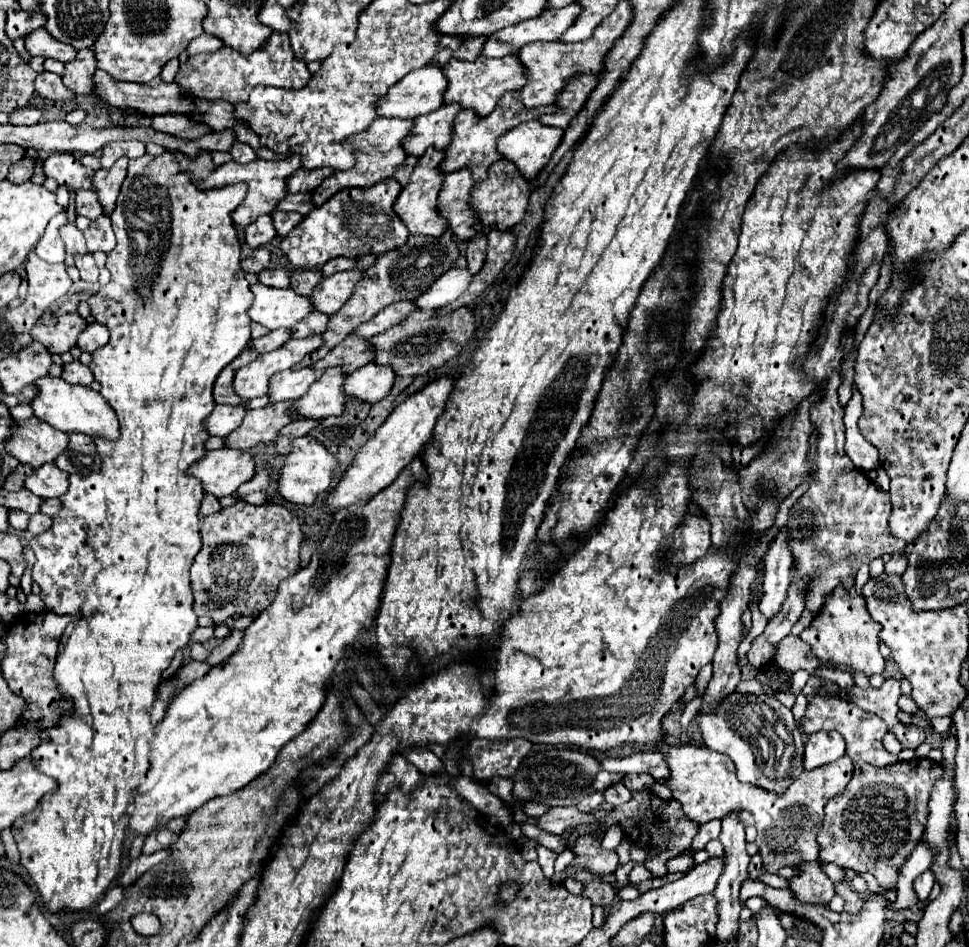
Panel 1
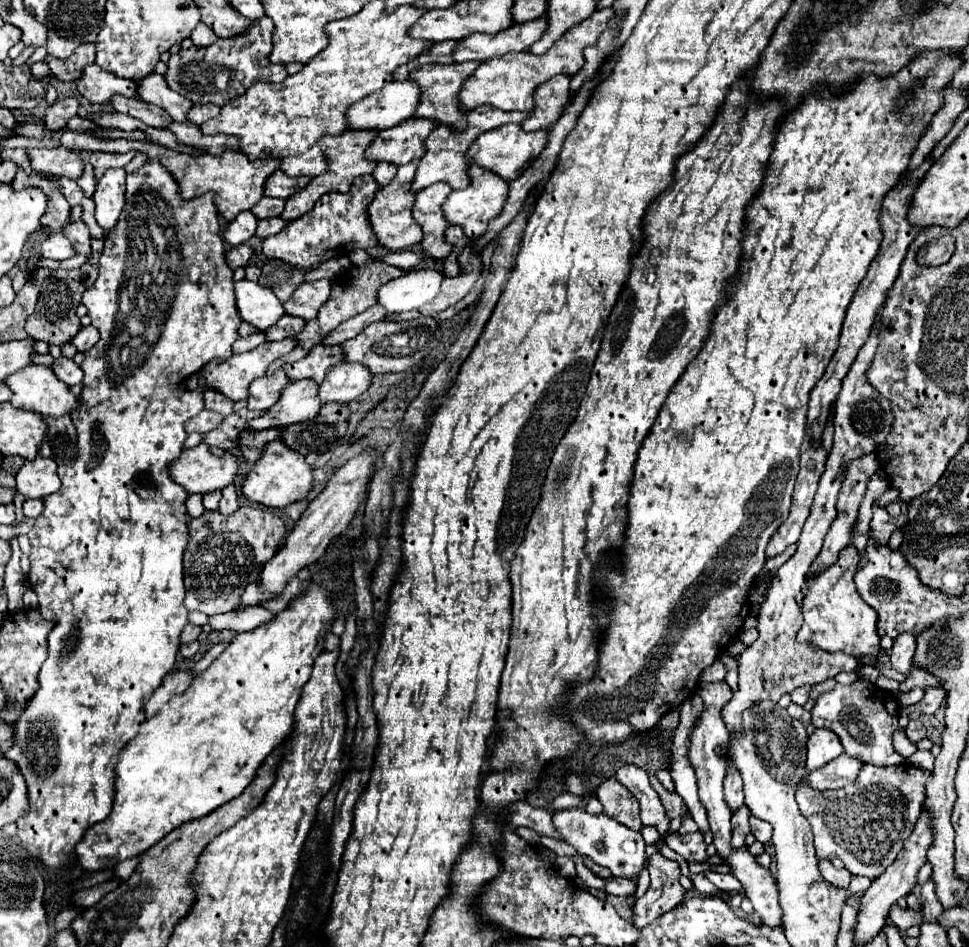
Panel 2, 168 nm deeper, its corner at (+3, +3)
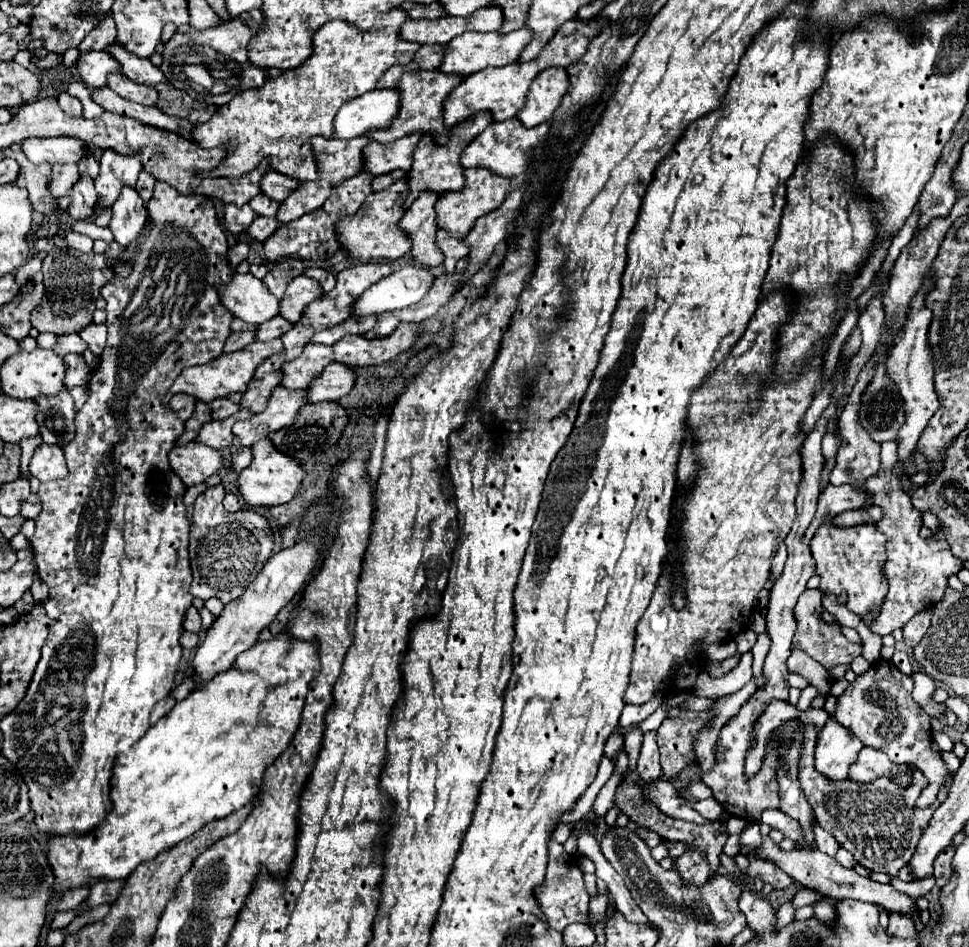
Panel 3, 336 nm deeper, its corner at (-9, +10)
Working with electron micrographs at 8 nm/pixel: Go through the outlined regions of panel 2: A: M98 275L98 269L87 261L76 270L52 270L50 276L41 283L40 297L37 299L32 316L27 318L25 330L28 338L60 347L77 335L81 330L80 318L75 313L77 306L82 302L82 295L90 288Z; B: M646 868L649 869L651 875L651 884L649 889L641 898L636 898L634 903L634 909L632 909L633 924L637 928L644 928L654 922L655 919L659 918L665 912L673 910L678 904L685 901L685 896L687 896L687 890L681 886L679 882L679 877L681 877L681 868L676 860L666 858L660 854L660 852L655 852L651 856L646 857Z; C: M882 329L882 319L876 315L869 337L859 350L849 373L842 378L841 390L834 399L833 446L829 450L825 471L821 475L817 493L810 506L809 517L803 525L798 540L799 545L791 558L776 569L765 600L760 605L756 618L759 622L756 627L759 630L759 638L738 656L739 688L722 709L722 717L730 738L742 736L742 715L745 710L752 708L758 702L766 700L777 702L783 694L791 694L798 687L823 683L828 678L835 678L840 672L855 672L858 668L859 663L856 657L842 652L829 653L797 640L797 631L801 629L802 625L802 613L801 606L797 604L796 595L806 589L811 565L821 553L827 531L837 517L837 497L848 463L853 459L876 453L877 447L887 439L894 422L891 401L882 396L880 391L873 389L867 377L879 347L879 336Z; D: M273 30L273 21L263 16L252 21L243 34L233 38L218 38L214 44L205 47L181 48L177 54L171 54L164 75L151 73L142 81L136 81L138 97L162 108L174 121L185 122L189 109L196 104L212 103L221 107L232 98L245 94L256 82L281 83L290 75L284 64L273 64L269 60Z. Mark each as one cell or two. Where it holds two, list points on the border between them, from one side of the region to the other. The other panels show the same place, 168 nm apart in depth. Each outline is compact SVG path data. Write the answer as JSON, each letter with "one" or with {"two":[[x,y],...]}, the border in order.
{"A":"one","B":"one","C":"one","D":{"two":[[164,75],[163,79],[166,85],[186,97],[193,105]]}}

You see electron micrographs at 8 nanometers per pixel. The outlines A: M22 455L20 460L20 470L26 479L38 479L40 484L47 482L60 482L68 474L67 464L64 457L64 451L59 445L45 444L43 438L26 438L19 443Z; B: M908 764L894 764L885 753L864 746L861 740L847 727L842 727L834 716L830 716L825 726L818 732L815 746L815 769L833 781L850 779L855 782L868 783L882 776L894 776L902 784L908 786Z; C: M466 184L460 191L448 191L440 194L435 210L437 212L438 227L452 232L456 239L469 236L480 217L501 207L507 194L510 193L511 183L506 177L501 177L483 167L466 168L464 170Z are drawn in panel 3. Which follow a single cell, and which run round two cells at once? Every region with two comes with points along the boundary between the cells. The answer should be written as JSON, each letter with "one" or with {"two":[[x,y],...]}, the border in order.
{"A":{"two":[[43,442],[33,451],[28,462],[28,470],[32,477]]},"B":{"two":[[864,746],[848,767],[848,777]]},"C":"one"}

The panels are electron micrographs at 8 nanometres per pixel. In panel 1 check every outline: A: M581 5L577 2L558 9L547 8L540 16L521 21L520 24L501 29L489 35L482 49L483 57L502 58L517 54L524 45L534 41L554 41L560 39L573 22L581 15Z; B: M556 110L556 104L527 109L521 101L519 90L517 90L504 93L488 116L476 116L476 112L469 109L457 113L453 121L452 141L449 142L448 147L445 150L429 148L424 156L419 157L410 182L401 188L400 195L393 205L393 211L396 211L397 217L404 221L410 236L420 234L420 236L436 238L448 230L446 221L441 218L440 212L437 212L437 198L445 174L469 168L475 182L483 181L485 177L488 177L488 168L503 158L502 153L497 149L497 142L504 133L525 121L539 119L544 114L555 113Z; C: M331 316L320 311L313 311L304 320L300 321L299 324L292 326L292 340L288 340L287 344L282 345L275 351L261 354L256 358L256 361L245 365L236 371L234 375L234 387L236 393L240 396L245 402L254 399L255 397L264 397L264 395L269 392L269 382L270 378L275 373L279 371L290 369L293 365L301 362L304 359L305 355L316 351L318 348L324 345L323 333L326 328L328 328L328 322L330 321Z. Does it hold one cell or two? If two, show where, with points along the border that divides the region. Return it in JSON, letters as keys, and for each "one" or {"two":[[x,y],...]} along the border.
{"A":"one","B":{"two":[[445,150],[443,159],[437,166],[445,173]]},"C":{"two":[[322,334],[316,333],[310,336],[293,338]]}}

